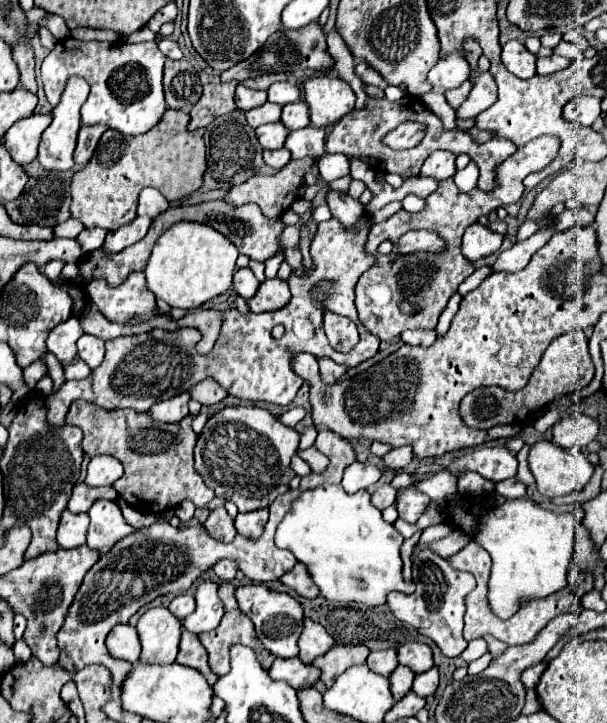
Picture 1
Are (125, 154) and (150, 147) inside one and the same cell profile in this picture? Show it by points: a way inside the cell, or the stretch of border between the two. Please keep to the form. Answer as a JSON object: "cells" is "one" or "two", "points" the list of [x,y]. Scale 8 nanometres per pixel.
{"cells":"one","points":[[137,147]]}

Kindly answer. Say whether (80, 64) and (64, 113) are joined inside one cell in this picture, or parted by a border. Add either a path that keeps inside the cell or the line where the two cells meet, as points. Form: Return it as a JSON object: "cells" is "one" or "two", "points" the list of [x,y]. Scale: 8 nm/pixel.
{"cells":"two","points":[[53,110],[60,103],[67,82],[73,76],[84,78],[90,84],[91,91],[80,111],[81,125]]}

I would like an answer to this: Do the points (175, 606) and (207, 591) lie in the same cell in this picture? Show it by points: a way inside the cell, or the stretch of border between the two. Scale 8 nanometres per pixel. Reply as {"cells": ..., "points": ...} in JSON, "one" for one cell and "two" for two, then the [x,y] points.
{"cells":"two","points":[[183,620],[184,617],[191,615],[195,611],[196,604],[194,594]]}

